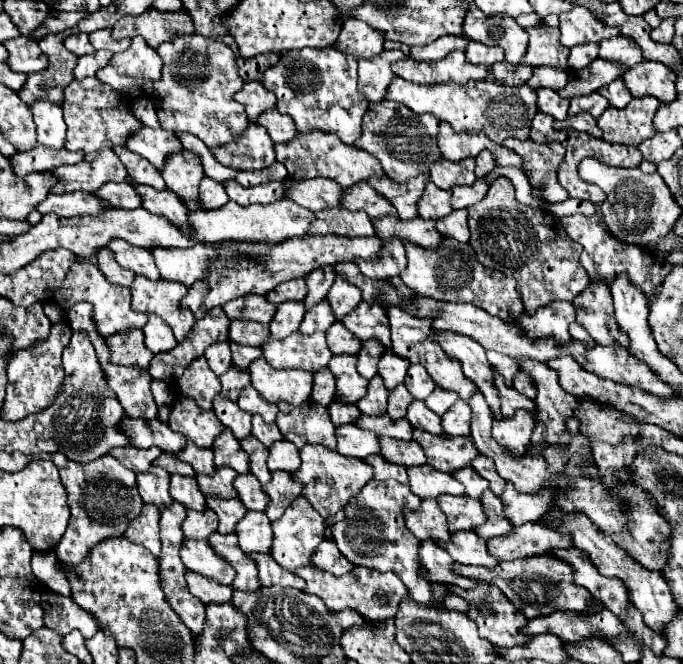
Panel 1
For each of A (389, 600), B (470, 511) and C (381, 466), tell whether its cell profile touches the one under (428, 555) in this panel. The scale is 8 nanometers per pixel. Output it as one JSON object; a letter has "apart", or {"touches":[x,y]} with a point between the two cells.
{"A":"apart","B":"apart","C":"apart"}

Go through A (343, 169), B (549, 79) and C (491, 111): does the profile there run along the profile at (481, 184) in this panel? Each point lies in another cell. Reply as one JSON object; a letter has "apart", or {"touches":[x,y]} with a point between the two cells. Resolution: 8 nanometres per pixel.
{"A":"apart","B":"apart","C":"apart"}

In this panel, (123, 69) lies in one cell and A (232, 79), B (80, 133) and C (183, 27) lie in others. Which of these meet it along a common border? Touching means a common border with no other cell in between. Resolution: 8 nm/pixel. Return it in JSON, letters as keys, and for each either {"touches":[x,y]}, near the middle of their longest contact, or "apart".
{"A":{"touches":[160,71]},"B":{"touches":[113,88]},"C":{"touches":[144,40]}}

